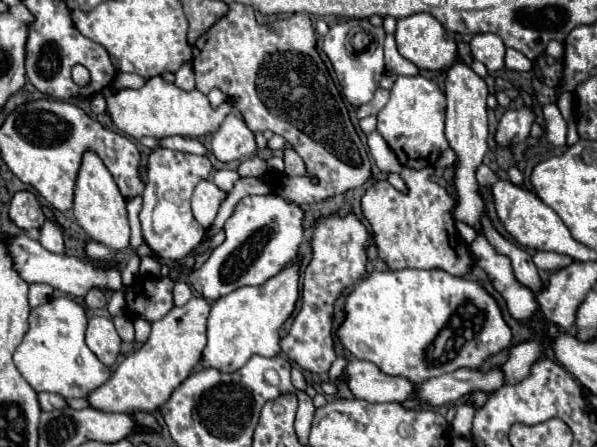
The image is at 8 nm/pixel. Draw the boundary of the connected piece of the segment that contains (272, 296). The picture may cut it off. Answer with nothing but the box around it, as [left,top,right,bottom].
[203,258,301,372]

